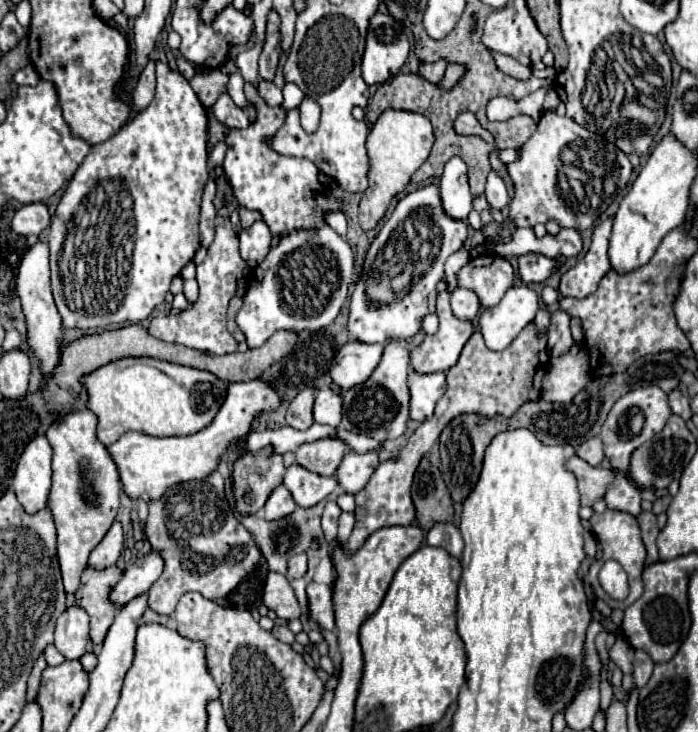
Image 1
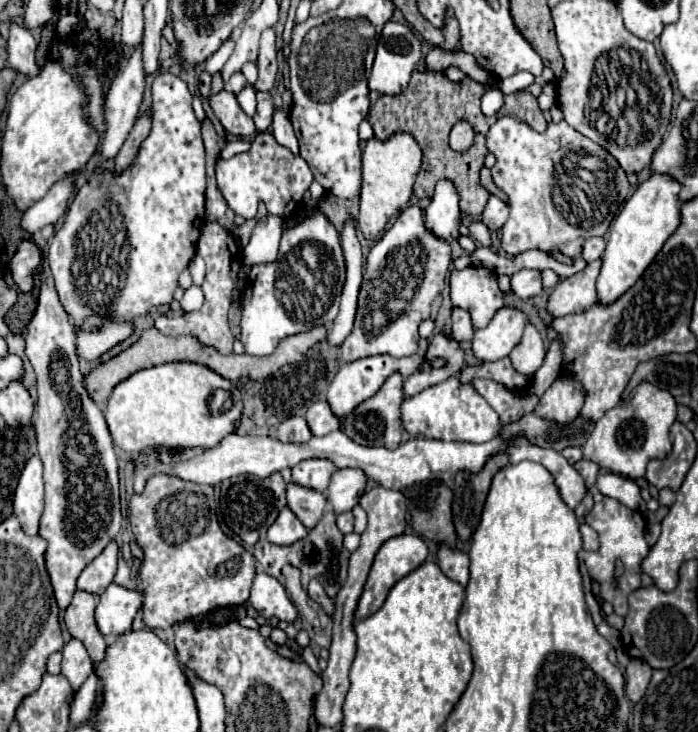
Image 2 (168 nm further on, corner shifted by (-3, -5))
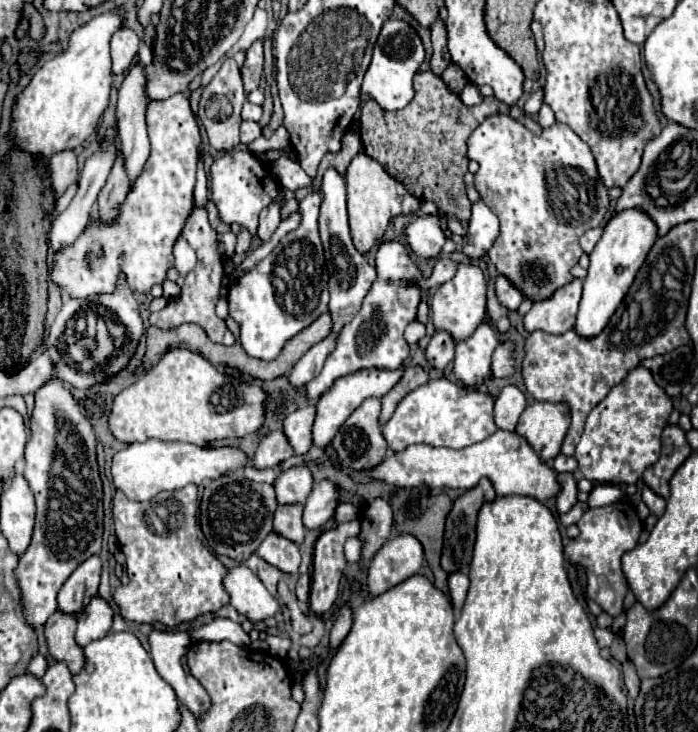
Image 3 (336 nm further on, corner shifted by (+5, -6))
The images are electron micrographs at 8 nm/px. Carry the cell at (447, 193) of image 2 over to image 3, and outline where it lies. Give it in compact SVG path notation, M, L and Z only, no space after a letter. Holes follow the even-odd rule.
M423 215L405 225L405 245L421 259L439 257L445 243L441 221L435 215Z

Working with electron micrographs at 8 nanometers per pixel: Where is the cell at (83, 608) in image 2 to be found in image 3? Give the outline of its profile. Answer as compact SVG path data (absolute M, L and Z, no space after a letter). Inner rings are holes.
M55 611L45 623L45 641L49 657L67 663L67 669L75 675L83 667L83 649L75 643L75 615L59 615Z

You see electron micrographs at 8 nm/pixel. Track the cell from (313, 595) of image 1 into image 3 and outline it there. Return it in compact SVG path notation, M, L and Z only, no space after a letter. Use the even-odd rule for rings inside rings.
M309 573L299 575L299 581L297 581L297 599L299 601L309 601L309 591L311 591L311 577L309 577Z

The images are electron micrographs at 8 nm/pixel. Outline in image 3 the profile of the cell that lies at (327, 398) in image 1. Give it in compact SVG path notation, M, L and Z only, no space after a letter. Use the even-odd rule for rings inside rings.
M303 407L293 411L283 421L283 433L293 447L295 455L305 455L311 449L311 427L315 421L315 407Z

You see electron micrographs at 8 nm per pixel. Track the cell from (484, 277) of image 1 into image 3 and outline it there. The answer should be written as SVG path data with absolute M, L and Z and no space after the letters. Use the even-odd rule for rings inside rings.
M461 263L457 267L457 273L451 281L439 285L437 293L431 301L431 321L435 325L435 331L447 331L453 341L467 339L483 321L487 305L487 285L481 269L471 263Z

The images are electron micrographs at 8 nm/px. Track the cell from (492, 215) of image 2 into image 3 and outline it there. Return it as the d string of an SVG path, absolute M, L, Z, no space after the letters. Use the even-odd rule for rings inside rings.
M477 201L473 205L473 215L463 237L463 253L471 259L483 259L497 241L497 237L499 237L497 215L483 201Z

